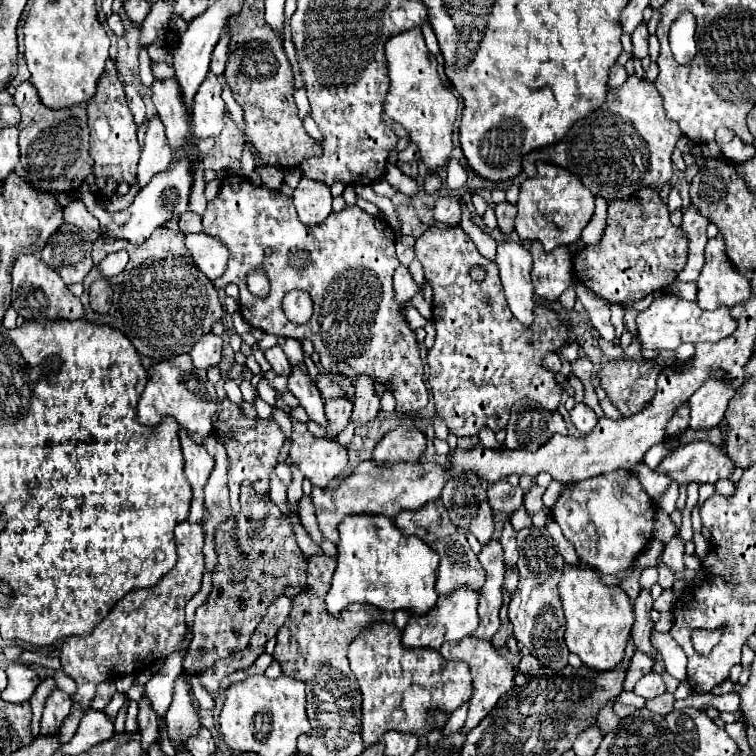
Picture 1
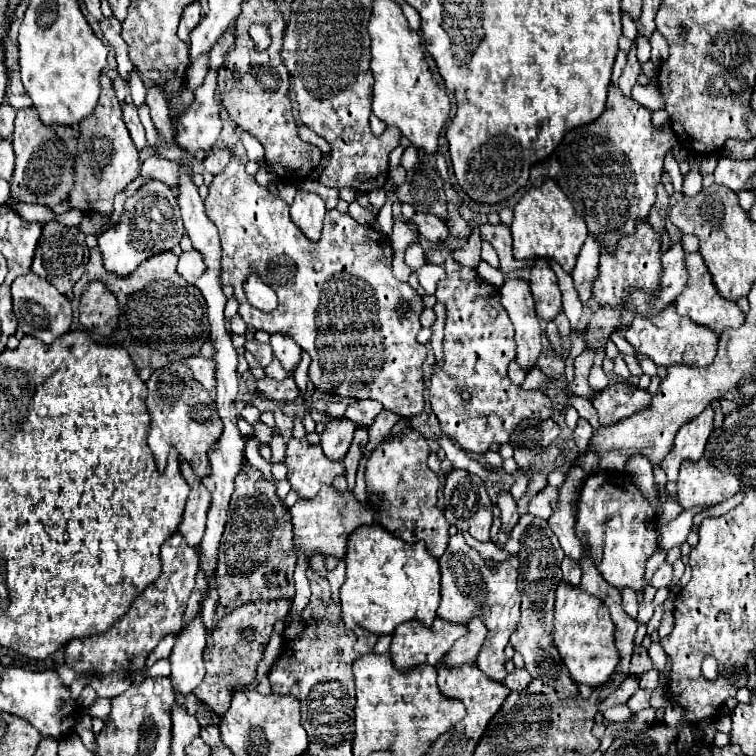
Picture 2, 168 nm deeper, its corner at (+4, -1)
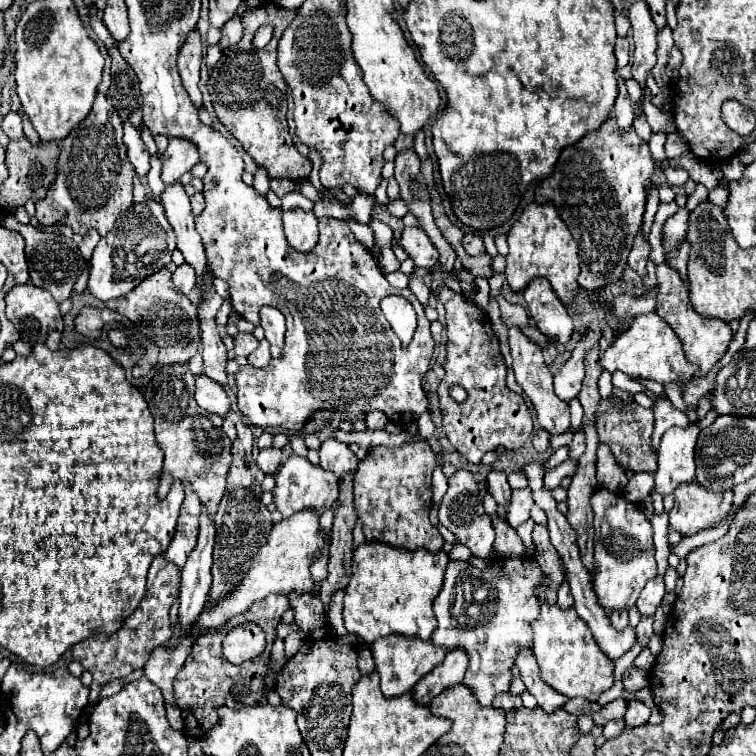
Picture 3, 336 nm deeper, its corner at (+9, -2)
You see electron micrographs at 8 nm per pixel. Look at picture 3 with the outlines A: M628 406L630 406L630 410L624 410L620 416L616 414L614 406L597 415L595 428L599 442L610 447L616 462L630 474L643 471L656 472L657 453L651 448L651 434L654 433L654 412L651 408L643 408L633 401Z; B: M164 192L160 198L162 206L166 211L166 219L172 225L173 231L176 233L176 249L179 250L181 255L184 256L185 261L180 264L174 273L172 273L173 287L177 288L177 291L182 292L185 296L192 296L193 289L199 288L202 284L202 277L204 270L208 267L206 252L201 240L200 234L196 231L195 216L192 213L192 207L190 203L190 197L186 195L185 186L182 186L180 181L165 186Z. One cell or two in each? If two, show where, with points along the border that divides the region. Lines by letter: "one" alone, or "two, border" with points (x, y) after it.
A: one
B: two, border (185, 261), (194, 269), (198, 285)

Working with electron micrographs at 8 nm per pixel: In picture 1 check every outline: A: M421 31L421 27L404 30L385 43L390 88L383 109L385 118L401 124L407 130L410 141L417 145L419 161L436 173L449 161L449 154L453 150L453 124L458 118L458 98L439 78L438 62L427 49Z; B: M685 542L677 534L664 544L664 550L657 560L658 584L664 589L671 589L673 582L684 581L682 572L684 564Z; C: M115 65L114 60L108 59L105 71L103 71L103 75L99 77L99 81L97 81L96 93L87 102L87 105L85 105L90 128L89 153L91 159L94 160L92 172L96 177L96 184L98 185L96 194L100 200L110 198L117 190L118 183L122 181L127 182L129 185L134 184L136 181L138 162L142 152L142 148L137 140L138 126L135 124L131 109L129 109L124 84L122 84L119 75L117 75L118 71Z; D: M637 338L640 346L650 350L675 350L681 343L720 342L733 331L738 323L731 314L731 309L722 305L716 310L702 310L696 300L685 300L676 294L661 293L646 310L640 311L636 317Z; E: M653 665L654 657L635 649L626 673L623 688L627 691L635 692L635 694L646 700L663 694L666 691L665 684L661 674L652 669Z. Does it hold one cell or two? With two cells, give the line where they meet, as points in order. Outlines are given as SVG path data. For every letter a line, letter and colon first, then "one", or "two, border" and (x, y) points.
A: one
B: two, border (661, 554), (662, 561), (673, 573), (675, 580)
C: one
D: one
E: two, border (651, 668), (634, 684), (632, 691)

